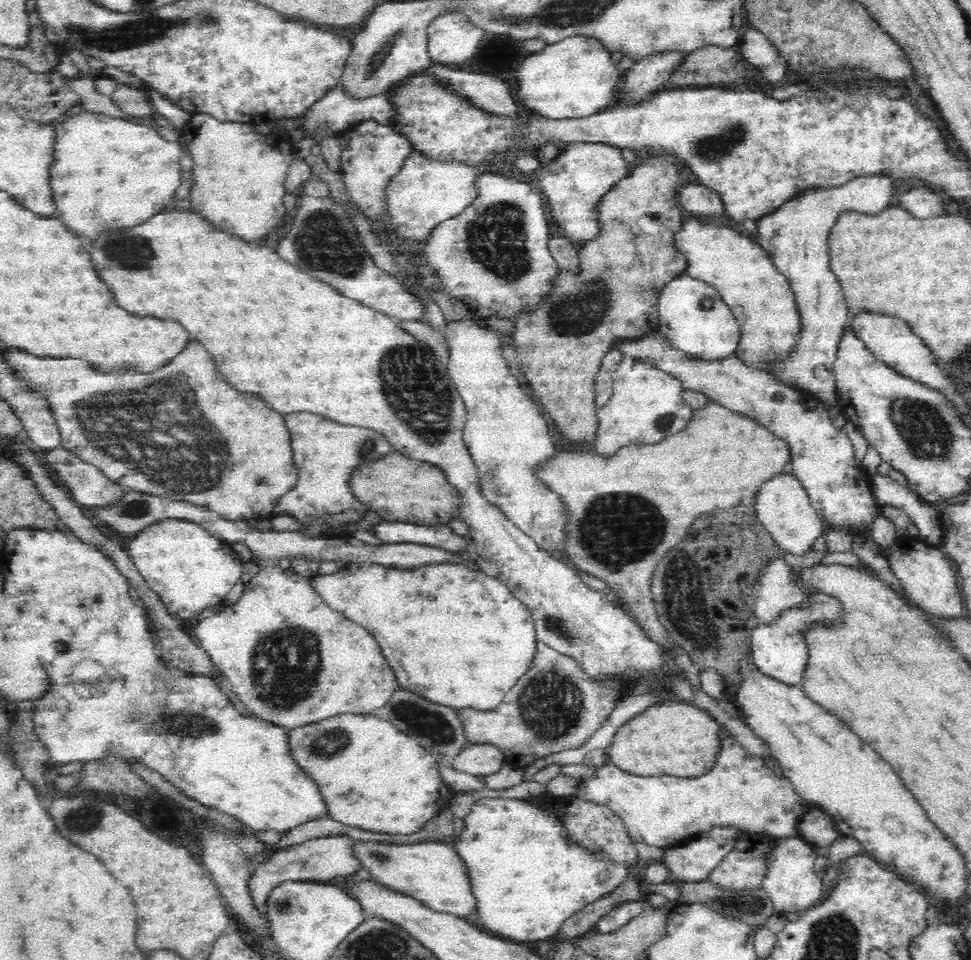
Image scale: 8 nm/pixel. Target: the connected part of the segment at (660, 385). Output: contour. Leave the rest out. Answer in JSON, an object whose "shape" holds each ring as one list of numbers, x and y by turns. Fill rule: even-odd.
{"shape":[[622,356,614,371,612,396,597,408,598,432,590,449,604,458,612,458,620,448,630,444,656,444,680,432,694,412,683,398,684,390,672,375]]}

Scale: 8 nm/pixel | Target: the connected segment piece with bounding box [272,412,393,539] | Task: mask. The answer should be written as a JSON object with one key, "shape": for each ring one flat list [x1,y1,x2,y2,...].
{"shape":[[295,412,284,416,284,424,290,434,298,482,290,492,278,498,272,516,292,516,300,522,302,528,299,533,306,538,349,538,352,533,342,532,338,528,358,526,364,520,364,514,370,510,352,494,350,478,364,462,376,462,393,450,376,432,334,424,311,412]]}

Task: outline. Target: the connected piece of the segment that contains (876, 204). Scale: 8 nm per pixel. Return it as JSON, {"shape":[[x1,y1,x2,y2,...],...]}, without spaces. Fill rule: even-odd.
{"shape":[[866,176,830,188,817,188,797,195,776,212,757,220,758,244,774,263,776,270,788,280,799,314,796,342,786,356,768,360,769,375,778,383,806,392,820,401,826,409,839,401,833,373,838,344,850,319,845,294,831,270,828,236,832,224,845,211,877,214,886,209,896,190,896,184,884,176]]}

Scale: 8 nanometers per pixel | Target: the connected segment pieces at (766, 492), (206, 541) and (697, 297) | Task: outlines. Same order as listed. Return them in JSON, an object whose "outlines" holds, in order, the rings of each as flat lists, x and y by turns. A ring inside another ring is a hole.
{"outlines":[[[782,473,768,480,760,486,753,501,759,523,781,552,804,556,804,553,811,550,814,540,827,531,826,522,811,505,808,493,793,473]],[[180,519,154,522,124,544,138,572,162,598,168,614,175,619,199,618,202,610,221,604,234,584,241,580,245,564,232,544,208,536,199,524]],[[683,273,664,285,657,301,659,331,673,348,696,359,722,360,735,354,741,340,740,325,717,289]]]}

